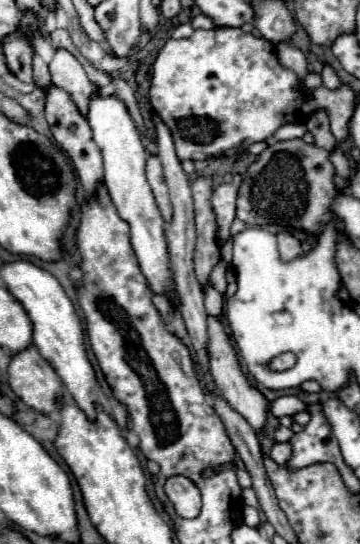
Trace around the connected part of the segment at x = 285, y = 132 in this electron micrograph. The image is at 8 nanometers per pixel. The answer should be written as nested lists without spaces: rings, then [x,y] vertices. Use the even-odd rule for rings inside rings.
[[[285,124],[275,132],[277,140],[291,140],[291,138],[303,138],[305,134],[305,124]]]

